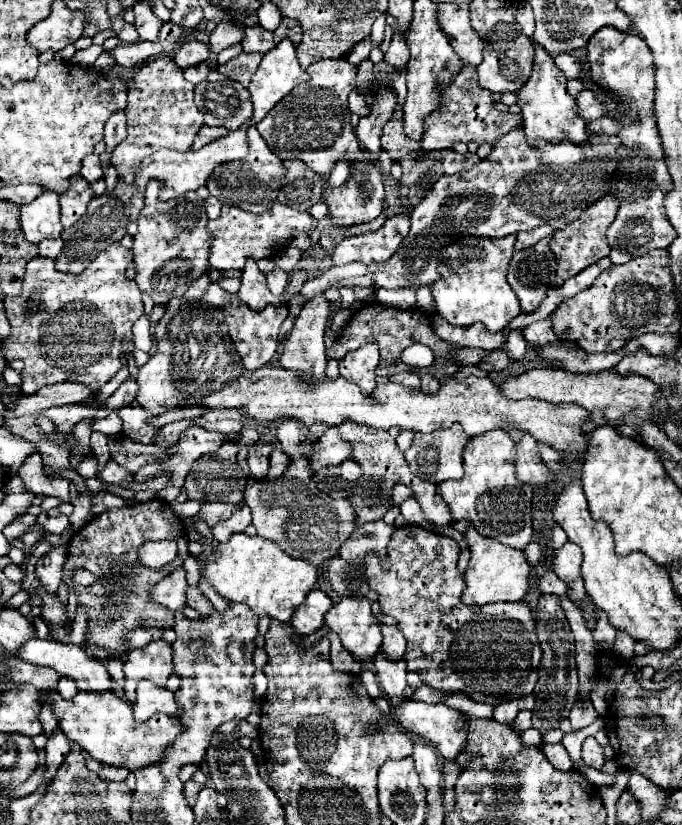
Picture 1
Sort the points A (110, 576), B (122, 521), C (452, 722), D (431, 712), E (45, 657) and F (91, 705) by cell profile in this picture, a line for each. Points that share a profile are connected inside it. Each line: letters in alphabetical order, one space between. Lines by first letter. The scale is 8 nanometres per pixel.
A B
C D
E
F

